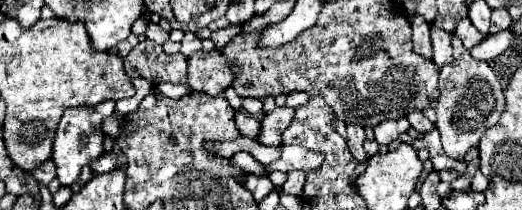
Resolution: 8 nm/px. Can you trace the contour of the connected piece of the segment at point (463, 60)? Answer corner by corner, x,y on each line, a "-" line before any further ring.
453,36
453,64
443,66
441,74
439,74
439,100
437,100
437,130
441,134
441,142
443,142
443,150
445,154
449,154
455,160
463,160
465,154
479,144
481,136
499,120
501,112
505,106
505,96
501,90
501,82
495,76
495,72
491,70
491,66
487,62
477,62
469,56
469,52
465,50
465,46
461,46
461,40
457,36

